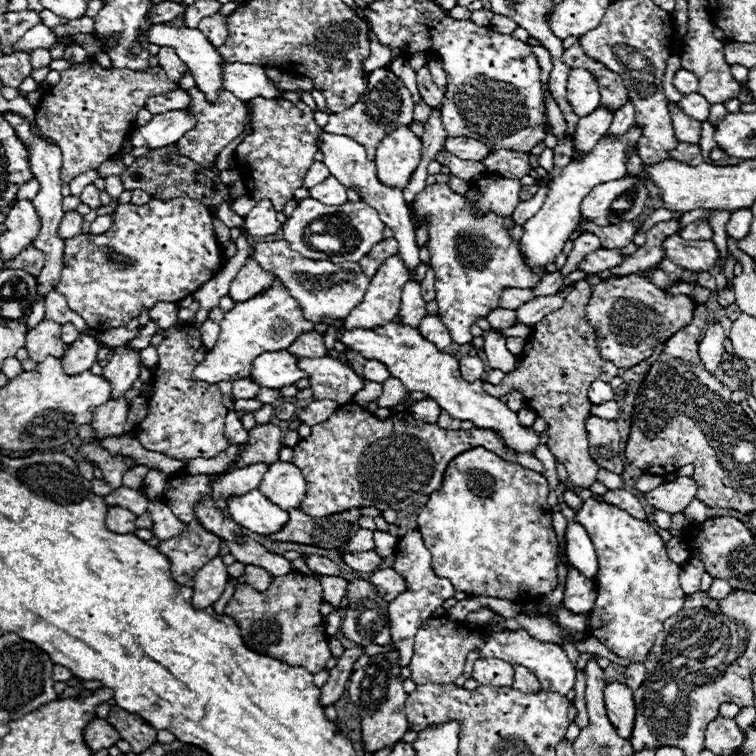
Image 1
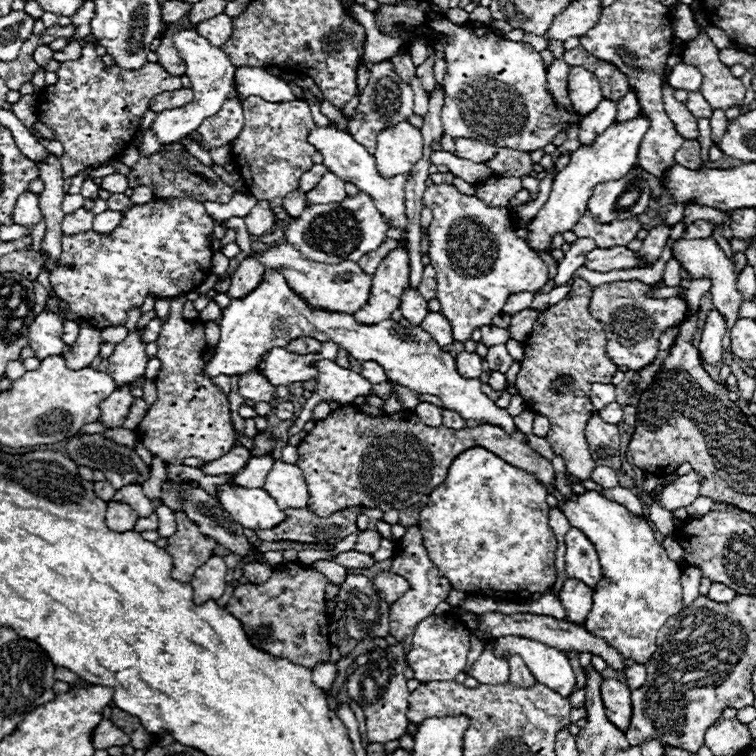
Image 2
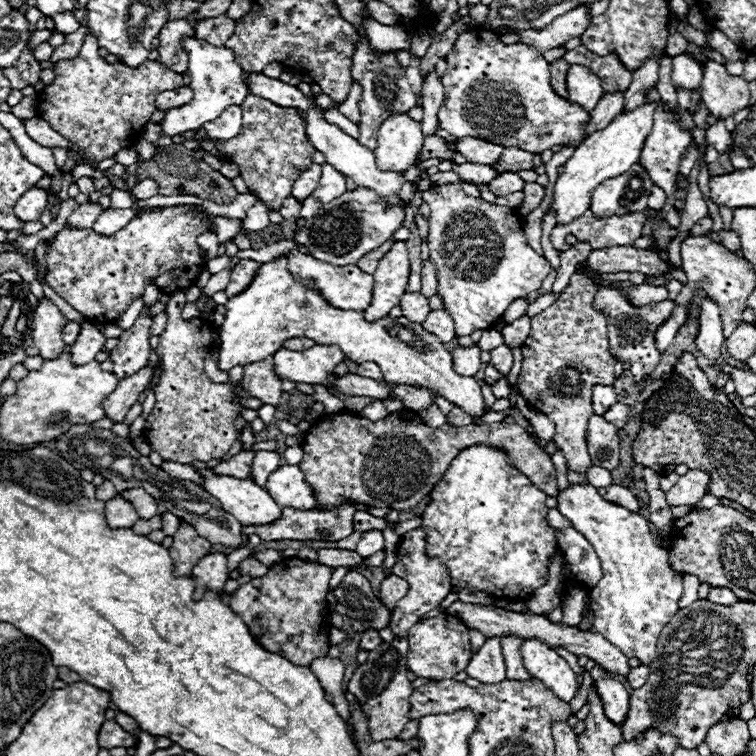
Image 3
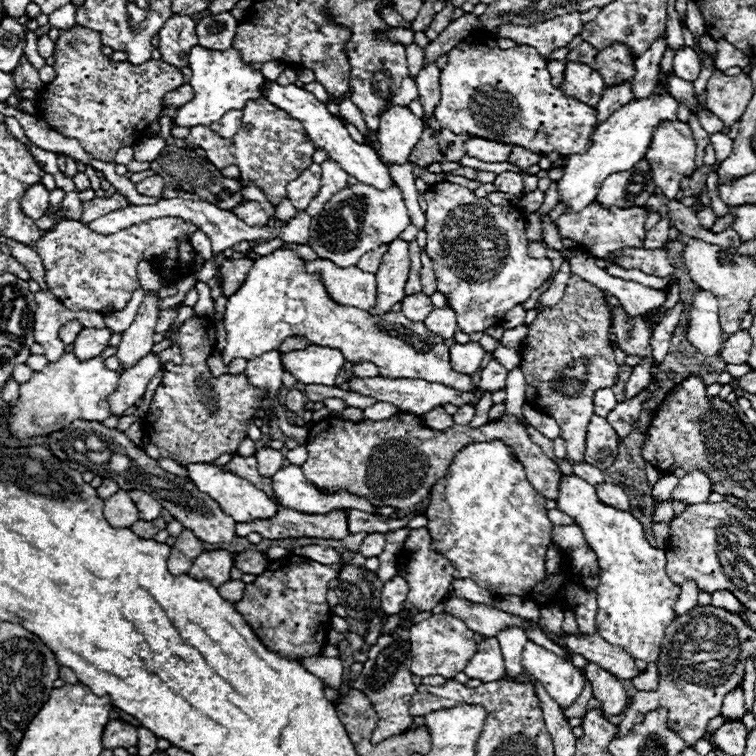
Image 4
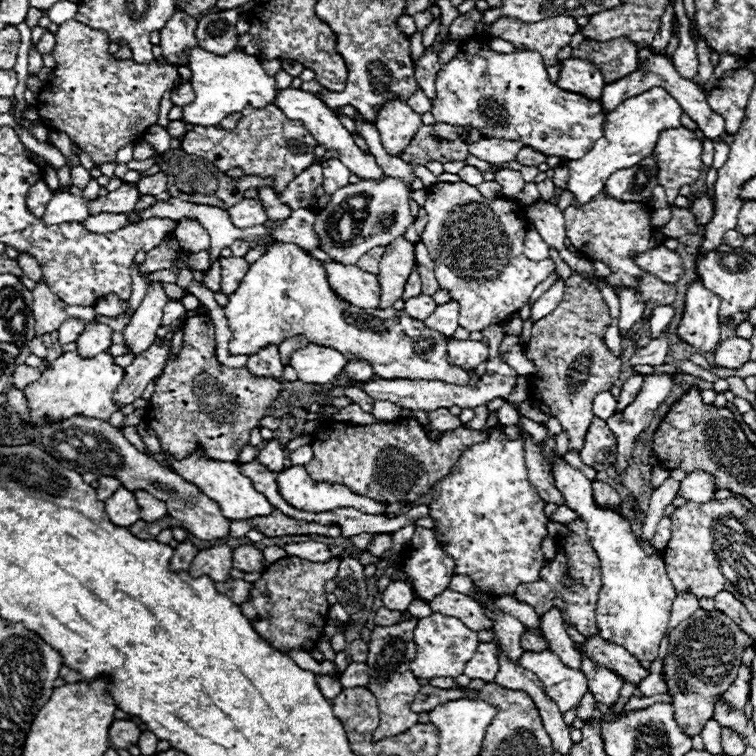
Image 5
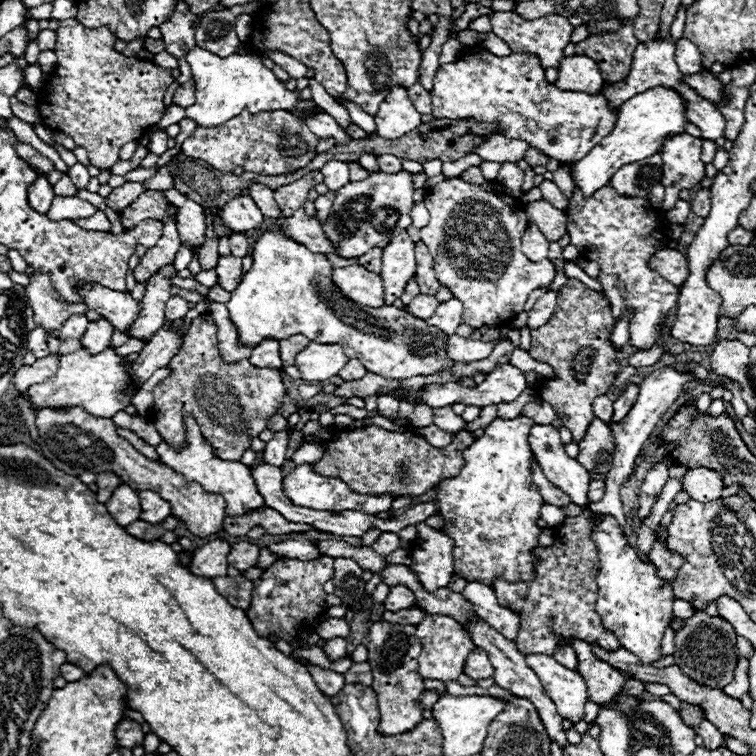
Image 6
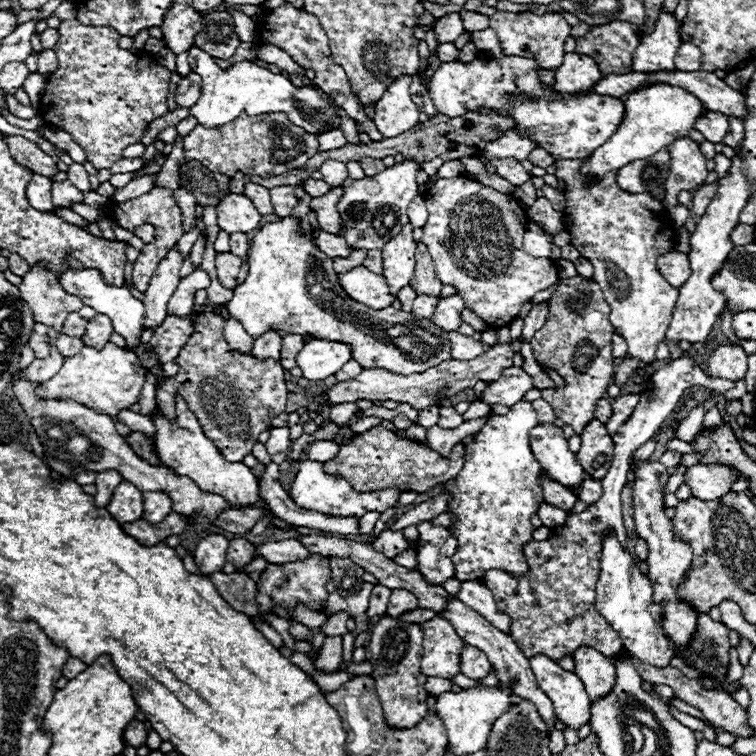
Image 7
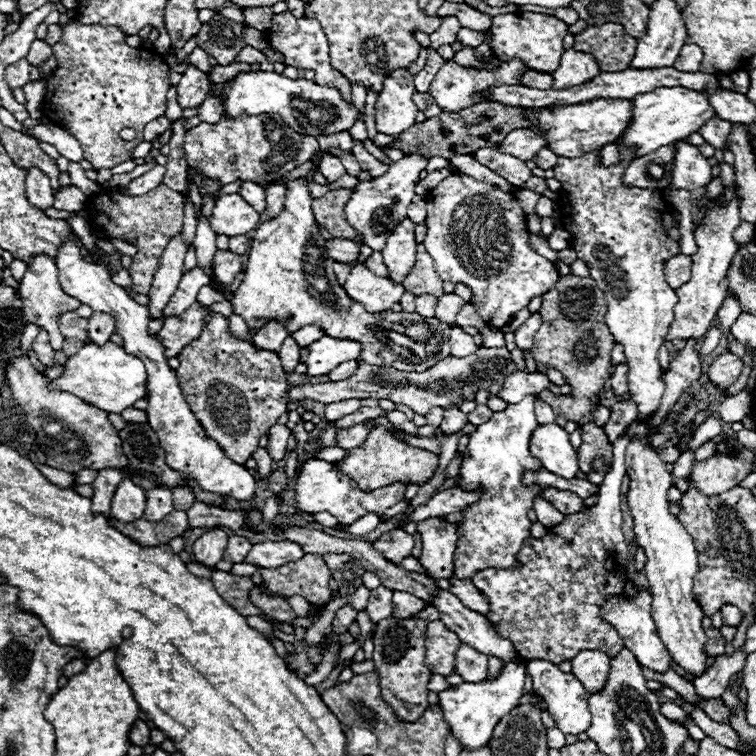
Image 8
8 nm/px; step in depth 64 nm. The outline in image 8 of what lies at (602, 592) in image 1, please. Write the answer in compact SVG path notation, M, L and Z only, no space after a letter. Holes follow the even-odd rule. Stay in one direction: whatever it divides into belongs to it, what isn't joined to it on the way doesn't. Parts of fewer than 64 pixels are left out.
M540 424L532 432L530 454L540 460L544 470L556 476L576 478L578 452L570 444L570 434L558 424ZM638 588L638 596L628 600L626 594L622 598L610 598L606 604L604 604L604 618L616 628L618 636L622 638L624 646L628 650L634 652L636 660L644 666L644 668L650 668L654 672L666 672L672 664L672 656L668 654L666 646L660 642L660 636L656 632L656 624L654 624L654 618L652 618L652 608L650 608L650 602L652 602L652 596L650 592L642 592Z

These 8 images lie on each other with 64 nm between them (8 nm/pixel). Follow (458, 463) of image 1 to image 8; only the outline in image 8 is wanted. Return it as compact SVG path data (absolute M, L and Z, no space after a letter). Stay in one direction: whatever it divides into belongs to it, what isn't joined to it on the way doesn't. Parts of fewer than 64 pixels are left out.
M526 396L518 404L508 404L504 412L494 412L488 422L476 426L476 430L470 434L468 454L460 466L458 486L472 490L478 484L484 484L486 492L480 498L480 504L472 504L472 508L464 510L464 522L458 526L458 548L454 552L454 574L458 578L470 578L476 572L486 570L486 568L510 568L518 564L516 552L520 550L522 542L530 536L530 526L532 526L532 522L528 520L528 510L532 508L532 500L540 494L538 488L524 488L520 484L520 476L526 470L540 468L540 462L528 452L532 430L538 426L538 420L534 414L534 402L536 402L536 396Z

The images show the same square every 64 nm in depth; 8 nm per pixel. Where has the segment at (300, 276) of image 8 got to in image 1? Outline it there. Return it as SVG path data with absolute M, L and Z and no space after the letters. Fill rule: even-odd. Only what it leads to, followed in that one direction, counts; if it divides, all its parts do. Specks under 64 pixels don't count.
M274 278L274 284L268 292L260 292L246 302L236 302L232 310L224 314L220 322L220 338L212 350L208 350L206 358L194 368L194 378L216 384L220 380L240 380L250 376L252 362L258 354L270 350L284 350L288 348L300 334L314 332L314 322L304 318L300 304L288 294L284 284ZM344 318L332 320L328 326L336 326L336 340L342 342L348 350L354 350L358 356L366 360L380 360L390 376L398 378L410 392L424 392L432 400L440 404L442 410L446 410L450 416L458 420L470 420L476 428L492 428L504 436L504 442L510 448L516 448L518 452L534 452L534 448L540 444L538 434L530 428L522 428L518 424L516 412L512 412L504 402L484 392L482 382L466 382L460 376L460 368L456 358L450 354L440 352L432 342L428 342L416 328L410 328L400 322L388 322L378 328L344 328Z

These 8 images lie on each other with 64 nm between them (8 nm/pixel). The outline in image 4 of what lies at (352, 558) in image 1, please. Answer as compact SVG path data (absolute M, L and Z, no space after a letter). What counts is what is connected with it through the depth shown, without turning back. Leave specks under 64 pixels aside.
M310 544L310 546L300 546L300 548L292 548L290 550L292 554L298 554L298 556L308 556L310 560L316 560L320 564L342 564L342 558L340 554L334 550L334 548L324 548L324 546L316 546L316 544Z

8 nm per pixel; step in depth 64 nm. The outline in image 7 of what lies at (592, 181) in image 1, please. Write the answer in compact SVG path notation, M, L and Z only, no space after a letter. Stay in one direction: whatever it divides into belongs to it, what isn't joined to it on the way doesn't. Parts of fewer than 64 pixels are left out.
M668 84L644 88L626 100L626 116L618 132L590 154L582 166L582 172L590 176L604 176L610 170L620 170L632 160L654 156L660 148L666 148L674 140L688 136L688 132L694 128L696 118L702 114L706 114L706 106L684 88L672 88Z

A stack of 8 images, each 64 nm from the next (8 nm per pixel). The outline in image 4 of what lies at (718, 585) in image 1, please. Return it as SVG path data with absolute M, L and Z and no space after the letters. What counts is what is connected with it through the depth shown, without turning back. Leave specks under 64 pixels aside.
M718 590L718 592L714 592L712 594L712 606L716 606L716 608L726 608L728 612L736 612L740 618L744 616L744 622L748 624L748 620L746 620L746 614L744 614L744 606L736 600L736 596L732 596L732 592L728 592L728 590Z

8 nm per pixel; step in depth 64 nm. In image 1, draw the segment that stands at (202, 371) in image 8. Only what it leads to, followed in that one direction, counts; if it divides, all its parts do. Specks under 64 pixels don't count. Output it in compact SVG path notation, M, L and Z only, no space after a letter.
M182 324L180 328L164 328L164 342L158 346L158 370L152 376L154 396L148 400L148 414L136 426L134 436L142 448L160 452L168 458L214 458L224 452L230 442L224 436L224 418L228 414L220 388L202 380L192 380L192 372L198 366L194 354L200 350L200 330Z

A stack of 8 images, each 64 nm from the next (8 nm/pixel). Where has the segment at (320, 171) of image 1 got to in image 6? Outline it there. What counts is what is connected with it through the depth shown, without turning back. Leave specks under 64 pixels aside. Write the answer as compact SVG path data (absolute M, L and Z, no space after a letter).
M314 170L310 174L306 174L304 178L288 184L288 186L280 186L274 190L274 200L280 206L280 212L284 218L292 216L292 212L296 212L298 208L302 208L306 204L308 192L312 190L314 184L322 182L322 172Z

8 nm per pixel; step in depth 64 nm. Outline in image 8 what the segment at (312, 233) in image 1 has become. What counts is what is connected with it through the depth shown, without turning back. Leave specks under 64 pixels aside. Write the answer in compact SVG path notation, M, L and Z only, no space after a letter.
M410 154L404 156L398 162L390 164L390 170L380 176L380 178L372 178L370 182L358 182L356 184L356 192L352 194L352 198L348 200L348 204L344 206L346 218L348 222L364 234L364 242L366 246L370 246L372 250L382 250L386 246L386 238L394 232L394 228L400 224L400 220L406 218L406 210L408 204L414 196L414 186L420 180L418 174L426 168L430 158L426 156L418 156L418 154Z

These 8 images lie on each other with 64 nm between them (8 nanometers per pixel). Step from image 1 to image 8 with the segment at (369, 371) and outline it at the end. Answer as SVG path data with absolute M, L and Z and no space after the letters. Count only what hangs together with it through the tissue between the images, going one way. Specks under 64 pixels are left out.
M348 360L348 362L340 364L338 368L334 368L332 372L328 372L328 378L330 378L332 382L346 380L348 376L352 376L352 372L356 372L356 368L358 368L358 362L356 362L356 360Z

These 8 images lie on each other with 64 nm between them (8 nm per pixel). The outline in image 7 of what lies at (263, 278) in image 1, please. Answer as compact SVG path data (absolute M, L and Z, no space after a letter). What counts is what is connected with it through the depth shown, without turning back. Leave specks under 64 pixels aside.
M230 252L216 254L216 272L218 272L218 280L224 288L230 288L230 290L236 288L236 276L238 276L240 266L242 266L242 258L238 258Z

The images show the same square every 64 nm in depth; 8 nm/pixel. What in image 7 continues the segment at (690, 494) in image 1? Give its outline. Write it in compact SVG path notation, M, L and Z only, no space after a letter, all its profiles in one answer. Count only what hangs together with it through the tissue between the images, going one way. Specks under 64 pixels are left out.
M694 464L686 472L686 484L700 500L716 500L730 492L740 472L728 464Z

